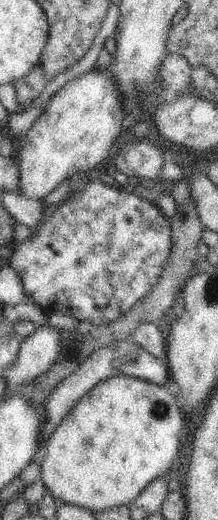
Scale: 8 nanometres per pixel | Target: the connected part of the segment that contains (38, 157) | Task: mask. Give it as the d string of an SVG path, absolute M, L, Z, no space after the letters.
M93 69L68 81L50 99L46 110L37 118L27 135L19 141L16 154L20 169L18 193L27 199L44 202L45 198L49 197L63 182L69 182L76 176L85 180L94 177L95 167L99 167L101 163L106 166L112 163L113 149L120 138L124 114L126 113L122 107L122 96L107 70L99 73Z

